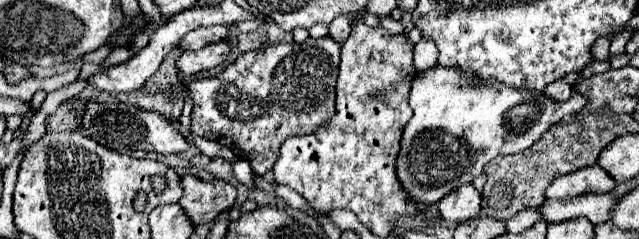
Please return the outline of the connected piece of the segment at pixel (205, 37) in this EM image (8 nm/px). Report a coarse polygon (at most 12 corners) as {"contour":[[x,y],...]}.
{"contour":[[226,26],[196,28],[180,42],[180,50],[200,50],[228,38]]}

